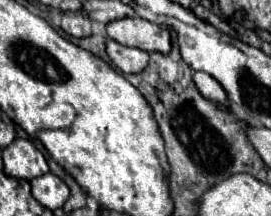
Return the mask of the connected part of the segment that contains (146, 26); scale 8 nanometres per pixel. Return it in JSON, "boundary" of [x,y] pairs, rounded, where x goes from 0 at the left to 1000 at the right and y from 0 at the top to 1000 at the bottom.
{"boundary":[[[454,79],[395,106],[395,162],[469,218],[513,218],[528,236],[624,245],[624,144],[601,116],[572,116],[520,79]]]}

